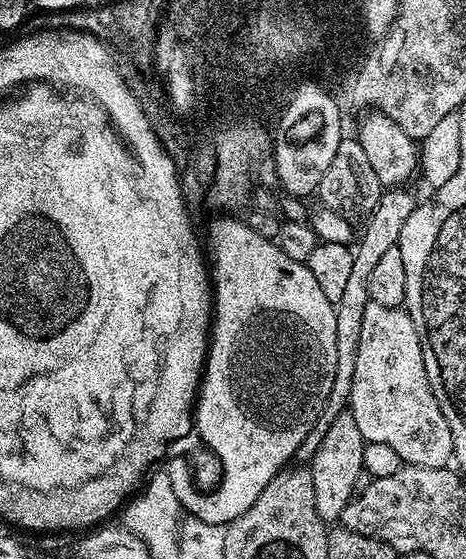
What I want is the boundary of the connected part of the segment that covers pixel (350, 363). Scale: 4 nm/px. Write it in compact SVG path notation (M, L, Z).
M407 187L389 188L384 190L377 202L376 209L369 216L362 231L358 236L358 243L355 245L352 257L354 266L350 270L350 279L346 281L346 287L342 293L342 298L338 298L336 303L336 333L338 334L338 362L334 370L334 382L330 386L330 394L326 402L320 408L318 418L301 445L295 450L293 461L300 466L309 465L314 454L318 452L319 446L330 431L330 426L340 415L349 411L350 390L354 386L354 362L358 359L358 334L362 334L362 314L366 314L366 306L370 300L370 270L374 270L374 265L385 256L386 250L397 247L400 243L402 226L406 226L406 218L414 214L418 203L417 197L414 198L408 193Z

